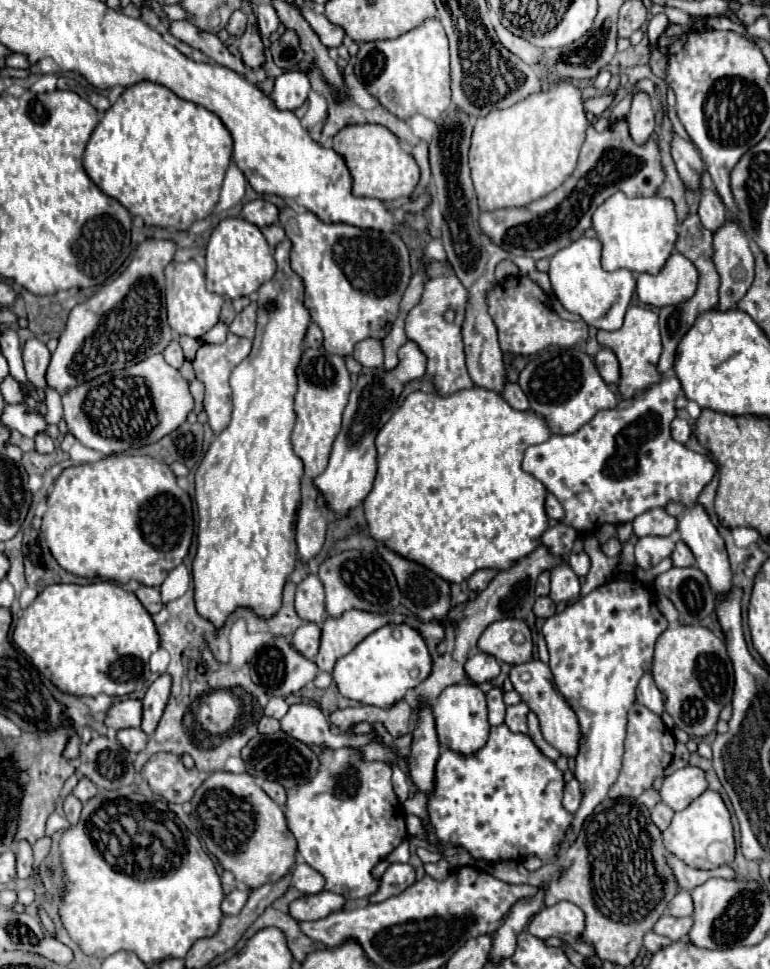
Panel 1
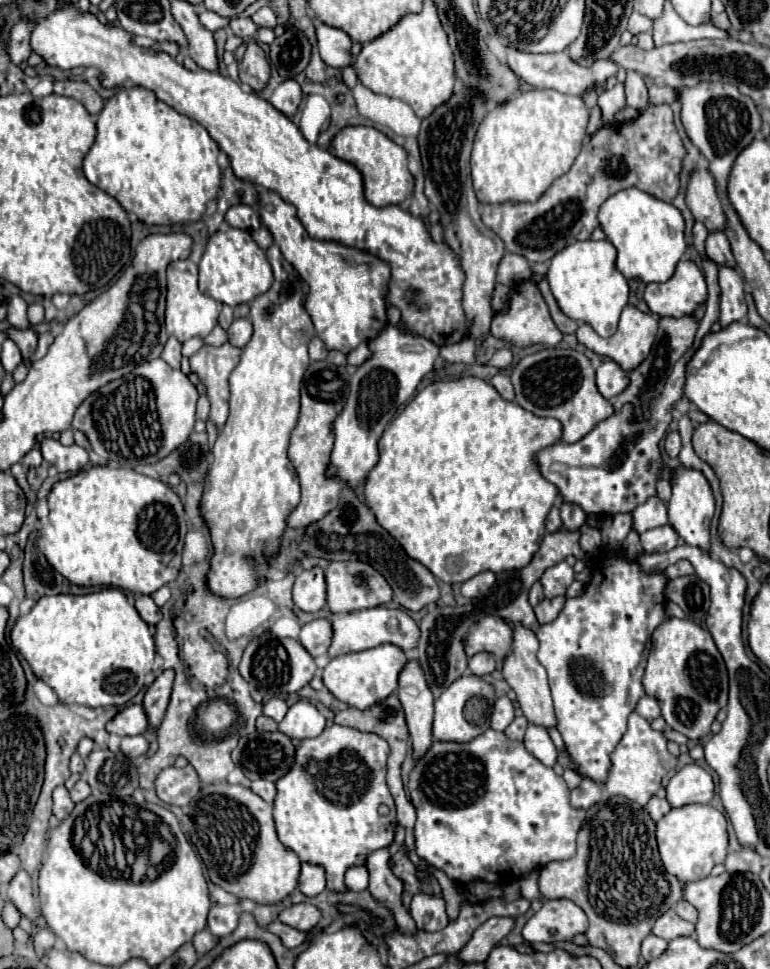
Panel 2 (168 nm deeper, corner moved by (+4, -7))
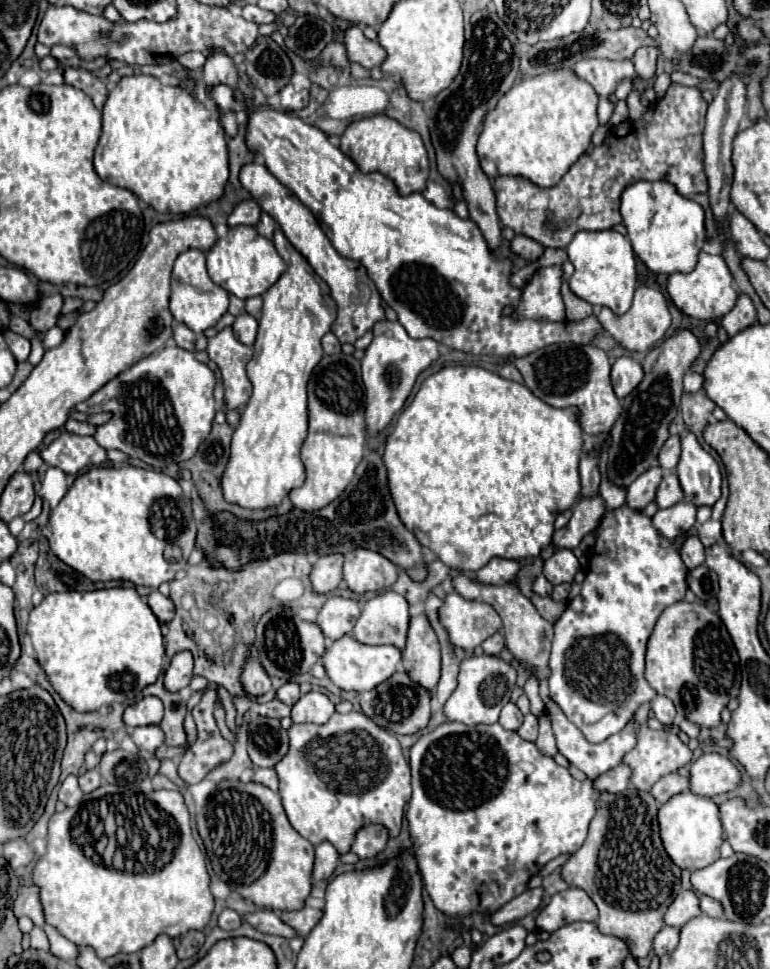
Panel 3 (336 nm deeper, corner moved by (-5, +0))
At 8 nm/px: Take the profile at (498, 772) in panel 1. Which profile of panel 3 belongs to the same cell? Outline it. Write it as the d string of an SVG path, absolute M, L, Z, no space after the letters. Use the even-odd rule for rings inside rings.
M446 721L446 723L438 725L432 733L422 735L414 743L414 747L410 749L410 771L412 771L412 799L410 799L410 807L406 811L406 817L410 823L410 837L414 843L418 869L422 873L424 887L426 887L428 895L432 897L434 905L450 917L464 917L464 915L474 913L474 911L494 913L504 903L508 903L512 897L524 893L528 879L532 875L536 875L550 859L554 859L562 853L576 853L582 847L582 843L586 839L588 823L596 813L598 793L592 789L592 781L576 781L568 769L560 767L552 757L542 755L532 741L522 739L516 731L506 731L500 723L468 727L462 723Z

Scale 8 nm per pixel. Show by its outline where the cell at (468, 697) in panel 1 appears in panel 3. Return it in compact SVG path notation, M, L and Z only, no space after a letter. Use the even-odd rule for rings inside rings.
M480 651L472 659L464 659L460 665L458 687L444 703L444 715L448 721L458 721L464 725L492 725L498 721L498 715L516 687L516 669L504 663L500 657L490 657Z

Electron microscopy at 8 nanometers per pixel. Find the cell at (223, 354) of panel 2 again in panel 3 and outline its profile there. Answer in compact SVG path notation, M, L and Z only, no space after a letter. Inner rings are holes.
M224 327L216 337L208 339L206 353L222 373L226 407L240 409L250 399L250 381L244 367L252 357L252 347L240 343L232 327Z

